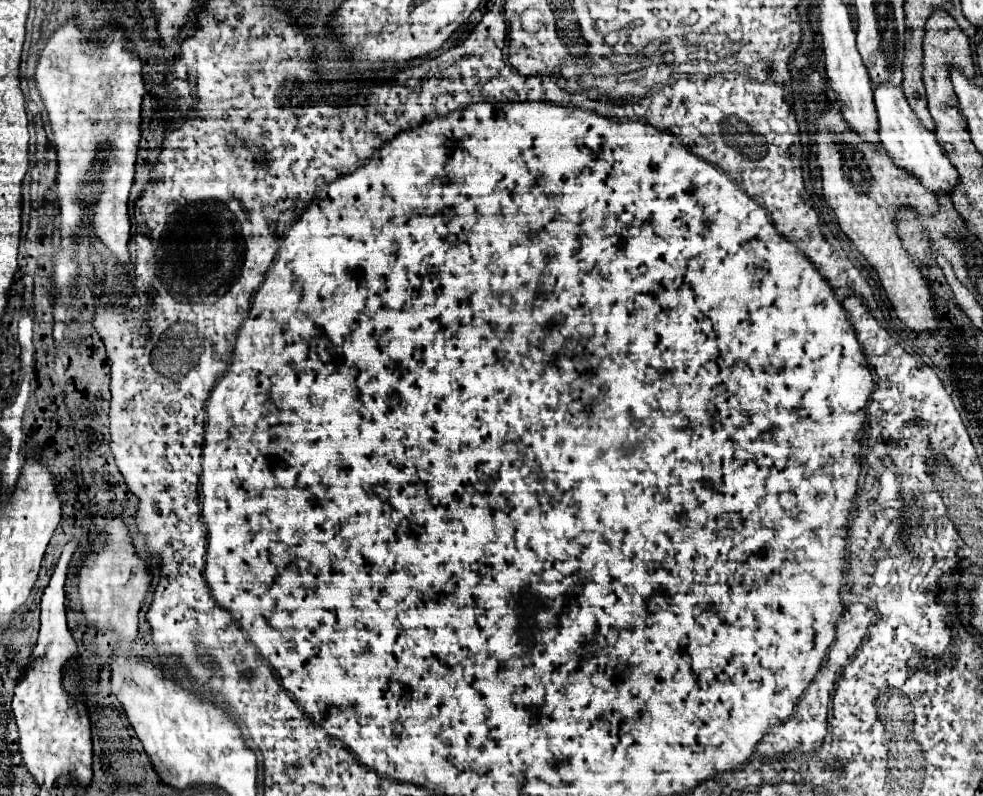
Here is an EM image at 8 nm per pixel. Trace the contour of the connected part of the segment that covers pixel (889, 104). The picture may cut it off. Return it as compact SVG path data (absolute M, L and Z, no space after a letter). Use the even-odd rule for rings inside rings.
M879 84L875 86L875 108L877 108L877 118L879 118L879 140L885 146L885 150L889 152L889 156L895 160L897 166L913 172L913 176L917 176L921 180L921 184L929 190L937 192L949 192L959 174L953 168L953 164L945 158L935 132L927 130L923 126L923 122L913 114L907 98L903 96L903 90L899 86L891 86L891 84Z

